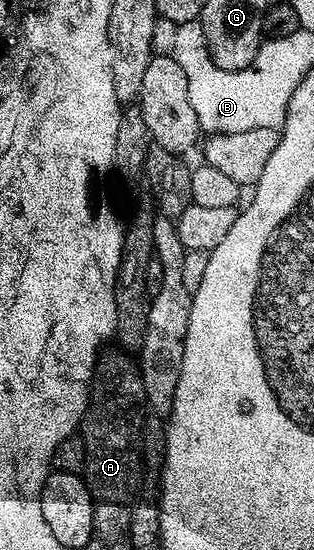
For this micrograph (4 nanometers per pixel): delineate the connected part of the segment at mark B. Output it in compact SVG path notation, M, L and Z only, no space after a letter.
M196 19L178 25L173 57L176 62L180 62L180 70L184 70L184 78L188 78L188 98L192 98L192 110L196 110L199 129L211 128L209 131L214 134L240 134L244 130L261 128L278 130L286 123L286 111L290 100L286 97L286 76L278 72L278 68L286 64L286 52L282 52L282 48L269 48L263 42L259 44L258 53L250 67L235 72L220 70L220 66L216 66L214 59L210 57L202 23Z

